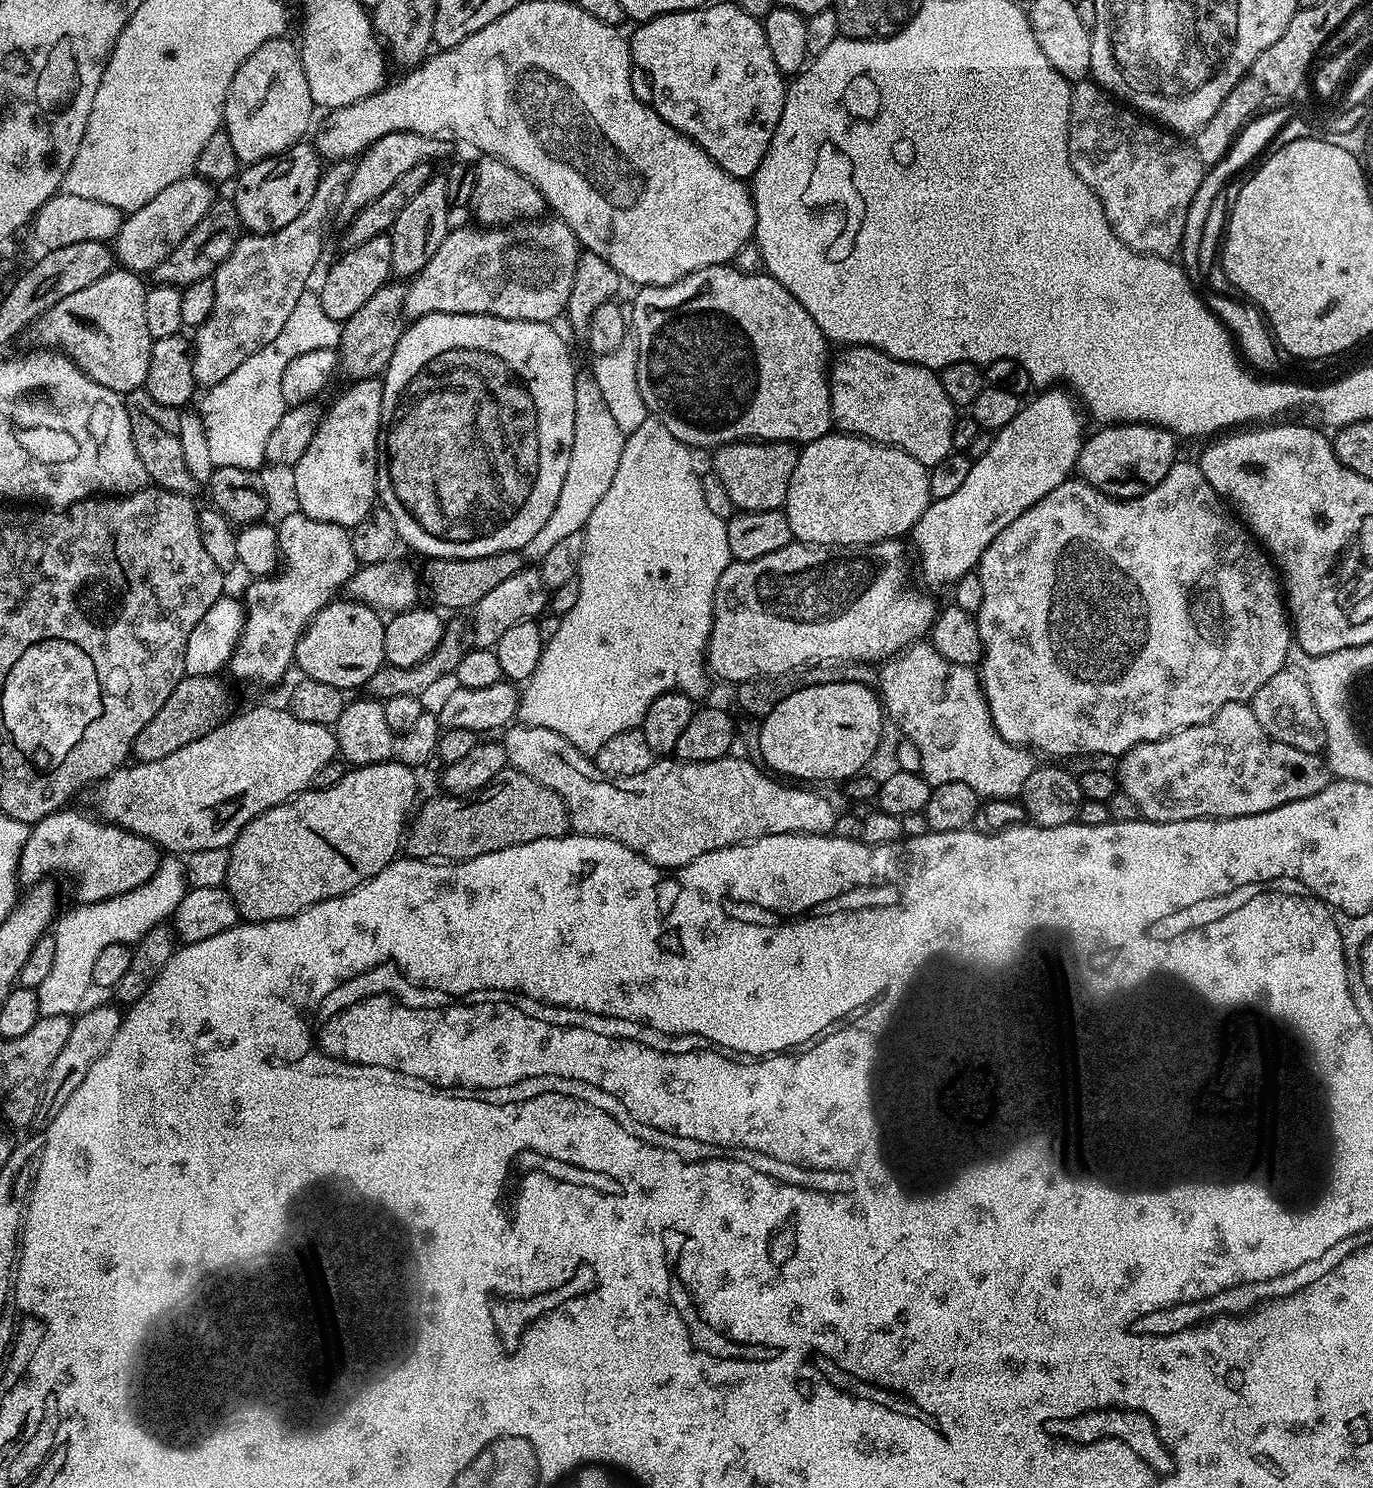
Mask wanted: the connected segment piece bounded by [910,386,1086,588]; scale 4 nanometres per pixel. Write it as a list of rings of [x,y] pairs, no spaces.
[[[1052,386],[1047,389],[1048,396],[1033,395],[1032,404],[1025,403],[1022,411],[1016,415],[1016,420],[993,435],[990,450],[986,450],[982,458],[974,461],[962,486],[958,486],[958,490],[954,490],[954,494],[948,495],[944,500],[933,500],[922,514],[920,523],[912,528],[910,541],[912,540],[920,555],[920,576],[928,580],[930,587],[940,588],[944,580],[955,582],[963,573],[973,571],[984,548],[990,546],[990,542],[998,538],[998,534],[1006,530],[1006,526],[1014,522],[1018,514],[1029,508],[1033,500],[1046,498],[1046,494],[1054,490],[1057,484],[1073,475],[1080,447],[1086,439],[1086,416],[1082,411],[1081,401],[1072,394],[1064,396],[1063,391],[1065,392],[1063,387]]]

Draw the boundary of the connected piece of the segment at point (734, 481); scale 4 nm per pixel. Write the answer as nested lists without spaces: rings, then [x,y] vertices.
[[[738,440],[735,444],[721,444],[711,453],[714,474],[726,486],[726,494],[730,494],[733,509],[742,512],[758,510],[783,509],[786,490],[790,486],[790,478],[794,474],[794,466],[798,466],[800,453],[795,444],[779,442],[761,442],[758,440]]]

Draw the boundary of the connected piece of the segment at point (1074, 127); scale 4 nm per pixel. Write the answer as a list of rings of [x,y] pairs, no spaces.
[[[1085,78],[1072,84],[1072,109],[1068,127],[1070,166],[1074,166],[1078,178],[1082,178],[1082,182],[1094,190],[1102,202],[1102,210],[1114,234],[1118,234],[1126,246],[1145,256],[1172,258],[1180,251],[1186,214],[1189,213],[1198,186],[1202,185],[1206,166],[1198,158],[1195,147],[1189,141],[1188,144],[1184,141],[1187,139],[1147,122],[1152,123],[1131,107],[1117,102],[1091,79]]]

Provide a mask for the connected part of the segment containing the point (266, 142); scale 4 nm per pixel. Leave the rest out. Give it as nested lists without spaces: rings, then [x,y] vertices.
[[[288,38],[262,42],[234,74],[224,103],[222,131],[230,134],[230,143],[241,165],[257,164],[277,156],[301,143],[312,124],[314,105],[310,98],[310,82],[302,70],[300,49]]]

